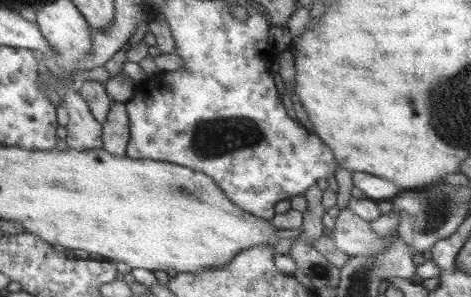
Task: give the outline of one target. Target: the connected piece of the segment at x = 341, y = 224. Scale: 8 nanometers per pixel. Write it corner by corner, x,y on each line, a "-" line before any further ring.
347,206
338,210
334,217
335,225
334,228
327,231
328,235
332,238
336,248
348,256
380,254
382,250
385,250
387,244
391,242
391,235
377,235
370,228
370,223
367,220
354,214
354,211

